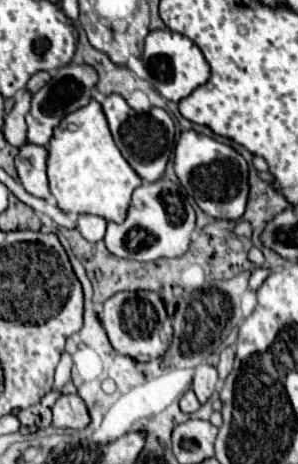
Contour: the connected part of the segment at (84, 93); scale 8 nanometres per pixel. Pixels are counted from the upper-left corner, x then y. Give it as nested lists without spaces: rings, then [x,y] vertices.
[[[68,63],[64,67],[58,67],[50,73],[50,81],[32,95],[32,107],[30,113],[26,115],[26,125],[28,125],[28,143],[34,145],[48,145],[54,127],[66,117],[66,113],[74,113],[82,107],[86,107],[92,97],[96,95],[96,83],[98,83],[98,73],[90,65],[76,65]]]

